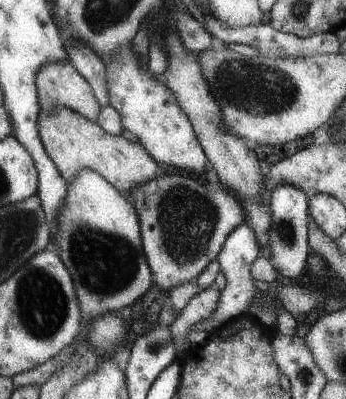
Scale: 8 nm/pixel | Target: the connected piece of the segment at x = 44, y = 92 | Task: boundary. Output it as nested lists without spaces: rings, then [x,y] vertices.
[[[71,62],[44,66],[37,73],[36,85],[41,111],[47,113],[56,105],[64,106],[97,122],[101,106],[91,85]]]

